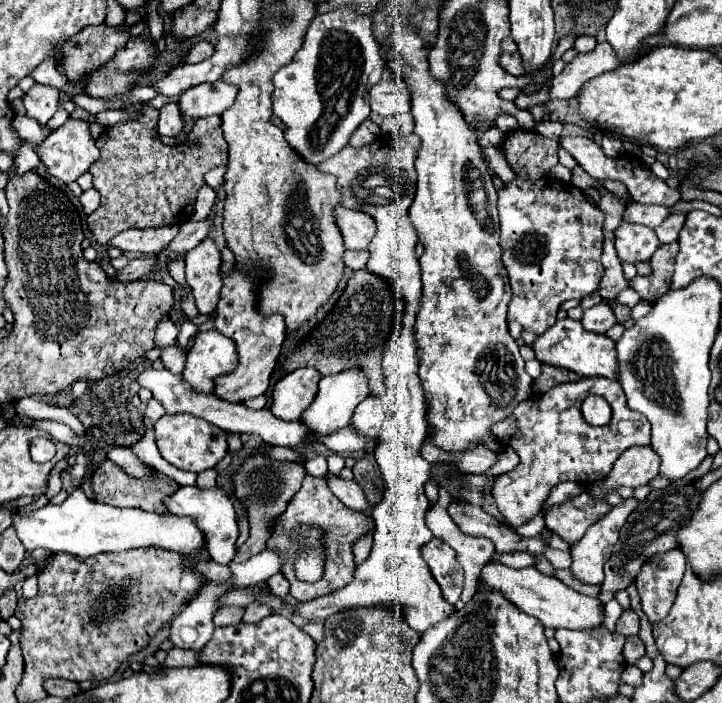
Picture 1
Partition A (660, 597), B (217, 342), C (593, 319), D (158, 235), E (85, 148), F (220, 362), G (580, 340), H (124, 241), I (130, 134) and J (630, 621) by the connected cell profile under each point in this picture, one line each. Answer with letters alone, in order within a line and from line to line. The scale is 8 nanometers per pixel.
A
B F
C
D H
E
G
I
J

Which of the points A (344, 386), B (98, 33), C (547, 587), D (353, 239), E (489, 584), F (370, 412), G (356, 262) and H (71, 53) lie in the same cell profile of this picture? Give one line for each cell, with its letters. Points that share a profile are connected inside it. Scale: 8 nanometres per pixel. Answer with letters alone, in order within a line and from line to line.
A
B H
C E
D
F
G

